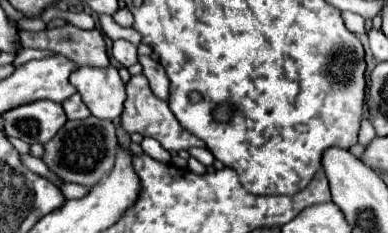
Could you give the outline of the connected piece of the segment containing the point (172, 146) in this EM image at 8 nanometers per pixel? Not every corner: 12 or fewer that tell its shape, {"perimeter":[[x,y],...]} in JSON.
{"perimeter":[[143,75],[127,83],[121,125],[177,153],[205,143],[177,123]]}

